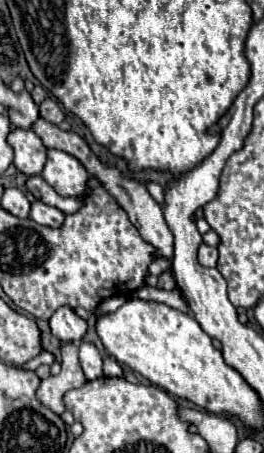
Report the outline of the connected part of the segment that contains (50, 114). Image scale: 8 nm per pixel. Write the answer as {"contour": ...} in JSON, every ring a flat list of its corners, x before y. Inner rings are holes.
{"contour":[[45,98,45,100,41,102,41,106,39,106,39,116,45,118,47,122,53,122,53,124,59,124,59,122,65,118,63,112,61,112,61,108,59,108,59,104,57,104,53,98]]}

